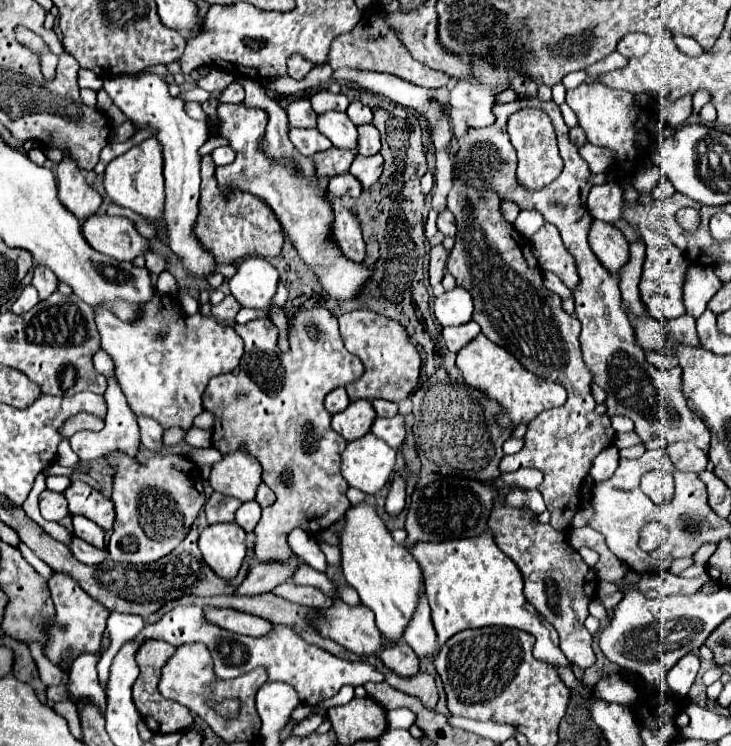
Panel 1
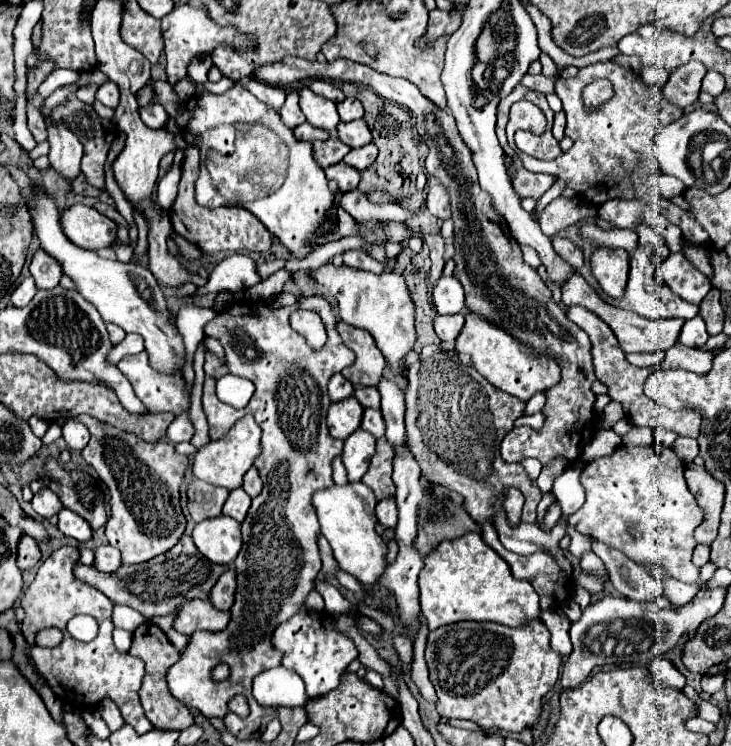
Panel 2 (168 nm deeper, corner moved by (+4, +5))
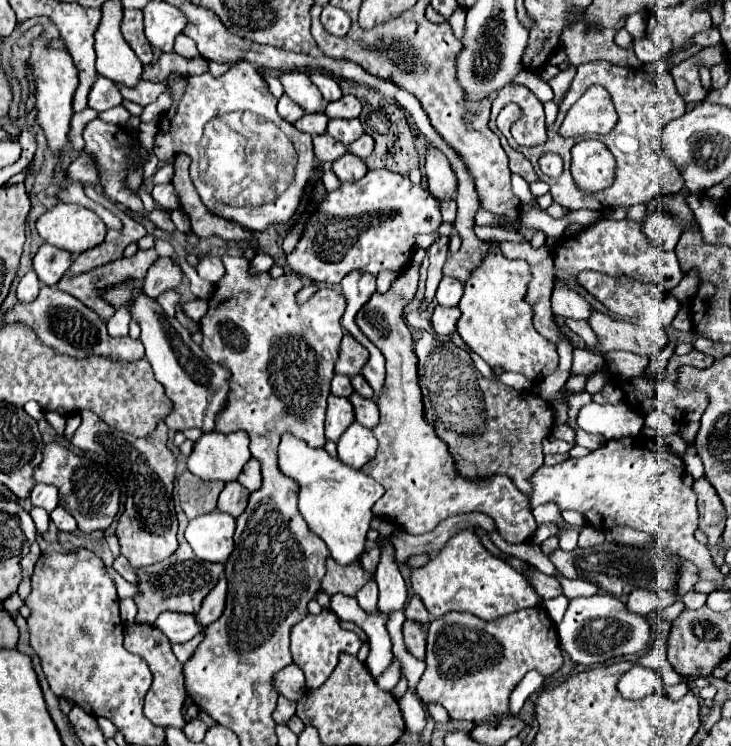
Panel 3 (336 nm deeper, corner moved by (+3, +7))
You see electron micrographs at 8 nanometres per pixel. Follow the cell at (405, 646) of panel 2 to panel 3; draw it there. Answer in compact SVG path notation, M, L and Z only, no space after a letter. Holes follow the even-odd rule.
M406 620L404 622L404 644L406 644L406 650L418 658L418 660L424 660L424 652L426 652L426 634L422 632L422 626L418 622L412 622L412 620Z

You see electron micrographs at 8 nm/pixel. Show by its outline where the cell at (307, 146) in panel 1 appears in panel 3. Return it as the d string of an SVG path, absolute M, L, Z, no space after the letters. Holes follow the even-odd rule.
M304 114L294 126L300 130L300 132L306 132L306 134L324 134L326 132L326 124L328 124L328 116L326 114Z

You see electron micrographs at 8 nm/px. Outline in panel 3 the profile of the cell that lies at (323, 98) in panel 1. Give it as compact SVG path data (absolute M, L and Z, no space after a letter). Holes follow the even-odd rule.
M310 74L310 80L318 86L318 90L322 92L326 102L342 98L342 90L340 90L340 86L336 84L336 80L332 76L328 76L328 74Z

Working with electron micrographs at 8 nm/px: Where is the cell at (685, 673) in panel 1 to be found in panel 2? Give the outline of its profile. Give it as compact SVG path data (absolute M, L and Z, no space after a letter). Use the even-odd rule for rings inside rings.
M655 658L649 666L649 680L657 686L667 686L667 688L675 688L675 690L683 690L685 686L685 678L683 674L665 658Z

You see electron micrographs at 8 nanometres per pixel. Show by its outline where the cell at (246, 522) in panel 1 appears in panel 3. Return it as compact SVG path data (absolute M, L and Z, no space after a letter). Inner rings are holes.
M228 482L218 498L218 510L238 518L246 510L248 496L250 492L240 482Z

